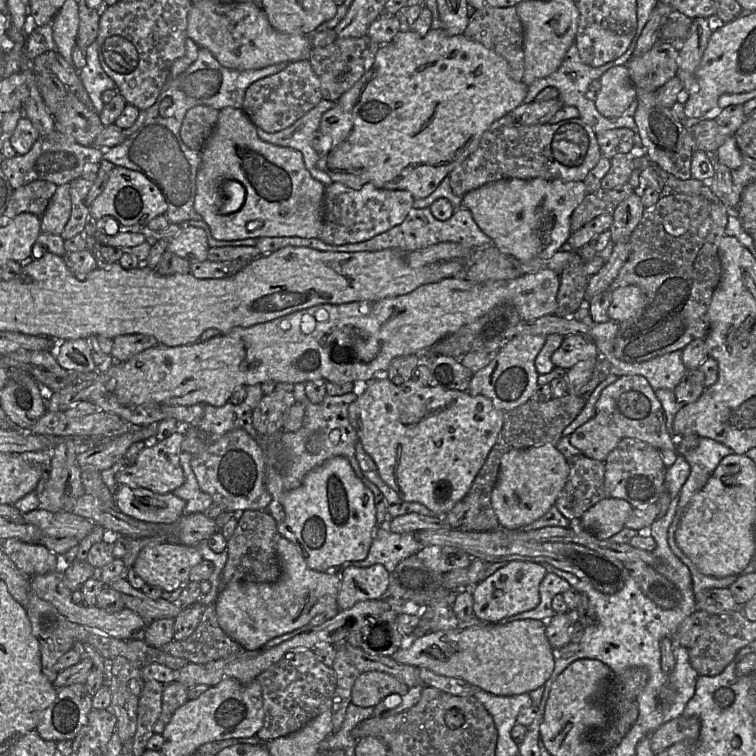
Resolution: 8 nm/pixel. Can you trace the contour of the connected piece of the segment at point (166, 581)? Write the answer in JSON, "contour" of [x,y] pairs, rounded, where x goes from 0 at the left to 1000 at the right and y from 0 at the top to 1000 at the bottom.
{"contour":[[[217,718],[190,724],[175,751],[193,772],[228,783],[251,769],[253,753],[267,741],[261,724]]]}

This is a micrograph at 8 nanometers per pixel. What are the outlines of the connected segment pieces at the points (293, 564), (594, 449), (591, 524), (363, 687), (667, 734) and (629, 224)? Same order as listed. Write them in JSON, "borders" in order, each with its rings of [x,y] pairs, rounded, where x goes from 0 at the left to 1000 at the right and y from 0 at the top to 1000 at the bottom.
{"borders":[[[[369,712],[366,730],[373,759],[365,770],[307,770],[291,783],[286,795],[290,828],[327,861],[341,860],[365,843],[409,827],[418,813],[447,804],[448,759],[409,751],[397,725],[380,712]]],[[[788,548],[753,575],[753,581],[769,601],[796,611],[820,582],[807,565],[806,553],[799,548]]],[[[803,657],[772,677],[766,692],[775,702],[802,714],[825,698],[837,673],[825,660]]],[[[501,888],[476,890],[466,910],[464,929],[475,935],[496,935],[512,921],[536,919],[541,909],[526,897]]],[[[898,948],[874,959],[860,972],[860,987],[865,997],[893,983],[902,981],[918,987],[926,971],[926,952],[922,948]]],[[[840,251],[812,275],[807,317],[812,323],[833,319],[835,310],[847,294],[852,279],[847,254]]]]}

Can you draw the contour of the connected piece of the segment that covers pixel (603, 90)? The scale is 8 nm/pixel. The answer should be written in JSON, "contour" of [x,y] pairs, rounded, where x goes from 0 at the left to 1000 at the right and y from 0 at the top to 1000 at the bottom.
{"contour":[[[828,86],[813,87],[792,104],[795,110],[787,139],[795,152],[806,157],[820,155],[843,130],[843,120]]]}

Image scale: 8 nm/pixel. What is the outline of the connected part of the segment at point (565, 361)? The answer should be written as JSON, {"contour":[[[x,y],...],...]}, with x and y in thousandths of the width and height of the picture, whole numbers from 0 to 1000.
{"contour":[[[767,443],[746,444],[742,458],[730,468],[734,485],[751,489],[767,478],[788,475],[792,463],[784,450]]]}

